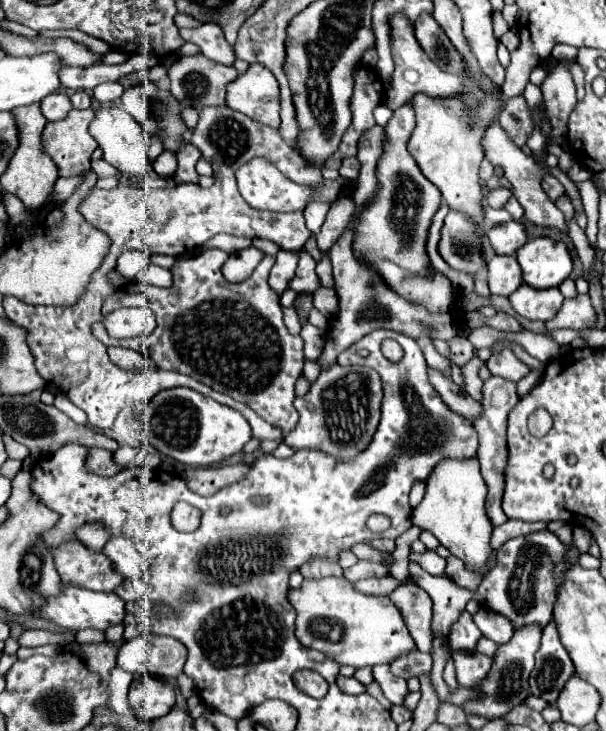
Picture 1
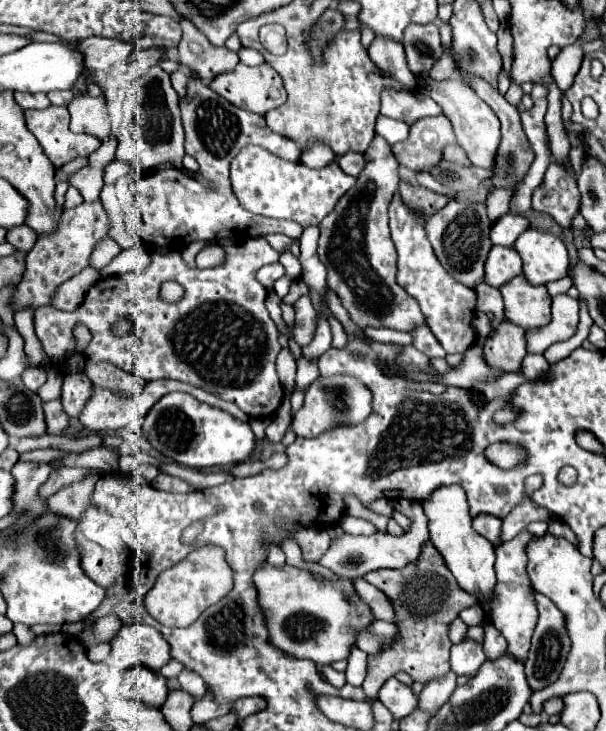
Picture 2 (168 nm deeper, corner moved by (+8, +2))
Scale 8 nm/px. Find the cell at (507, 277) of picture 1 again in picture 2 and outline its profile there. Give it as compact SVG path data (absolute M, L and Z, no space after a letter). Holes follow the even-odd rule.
M494 245L486 261L486 281L492 287L502 287L520 273L522 273L522 263L518 251L514 247Z

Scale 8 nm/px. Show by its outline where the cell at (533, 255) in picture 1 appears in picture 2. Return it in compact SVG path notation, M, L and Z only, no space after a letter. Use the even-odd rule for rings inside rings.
M528 229L514 247L522 257L524 275L532 285L546 285L568 275L568 253L556 235Z

